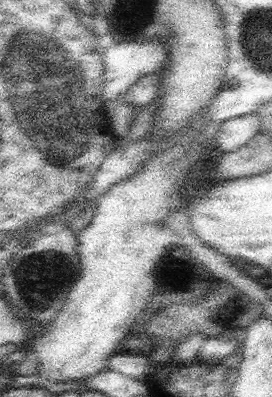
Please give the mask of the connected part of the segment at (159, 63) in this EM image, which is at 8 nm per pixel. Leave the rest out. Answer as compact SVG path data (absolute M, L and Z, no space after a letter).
M158 36L144 40L144 42L118 42L114 46L110 46L104 52L104 82L102 82L102 98L104 104L112 106L120 100L126 100L126 96L130 94L130 88L148 74L154 74L158 70L162 70L168 62L168 44L162 42Z

